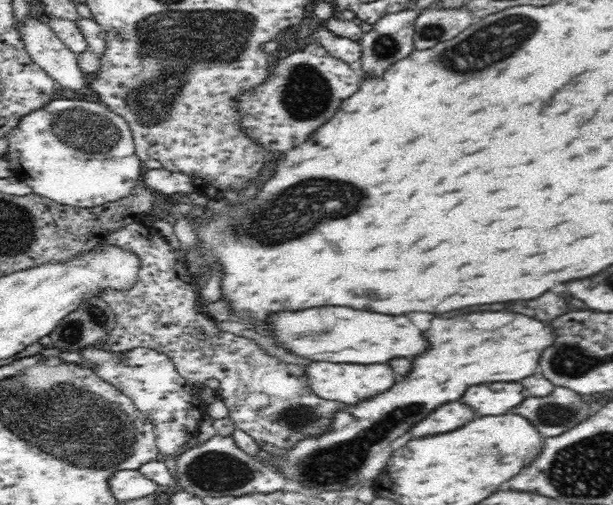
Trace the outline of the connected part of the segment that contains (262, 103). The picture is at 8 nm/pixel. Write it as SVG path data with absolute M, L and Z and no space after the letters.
M311 43L282 59L273 58L268 81L252 94L245 94L240 101L245 115L242 123L266 151L290 151L330 119L340 101L360 87L361 80L348 63L330 55L320 44Z

